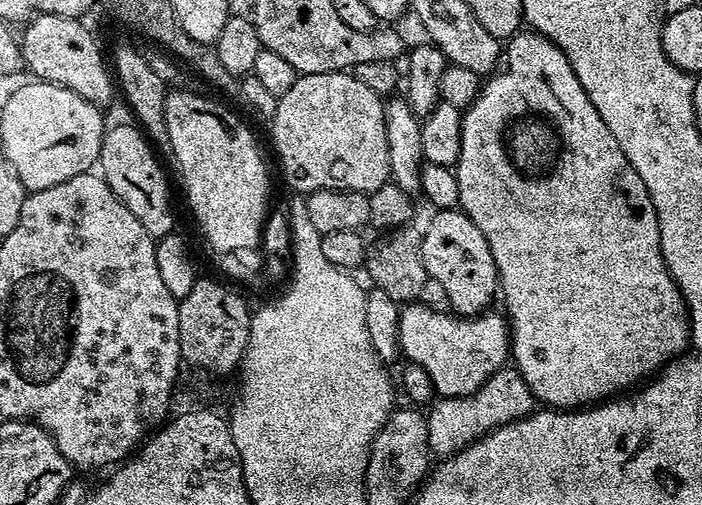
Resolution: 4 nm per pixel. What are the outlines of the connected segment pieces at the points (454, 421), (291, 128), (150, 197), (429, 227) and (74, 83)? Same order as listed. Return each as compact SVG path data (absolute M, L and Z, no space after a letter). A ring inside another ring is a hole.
M501 370L489 378L482 388L472 396L449 396L437 399L428 417L428 444L433 453L440 458L449 458L463 451L464 448L483 439L489 432L513 424L532 415L537 407L537 400L526 386L519 374L507 376L507 371Z
M351 71L297 75L294 86L290 86L290 90L286 90L286 94L278 97L276 112L270 121L270 127L272 127L272 144L276 147L276 156L280 159L280 168L284 171L285 182L296 191L296 194L311 194L313 192L319 192L322 188L333 188L336 192L373 194L379 191L384 185L387 185L390 180L390 150L386 142L384 105L385 101L382 97L374 90L370 90L370 86L366 86L366 82L362 82Z
M135 123L116 124L113 128L111 125L104 133L98 168L126 210L146 226L151 236L159 238L173 231L172 192L168 189L168 176L156 155L157 149Z
M440 210L435 215L432 221L427 221L422 238L422 261L425 262L428 279L444 291L455 315L461 318L481 315L491 305L488 303L498 296L494 254L490 254L490 246L486 238L482 238L482 230L470 222L465 212Z
M37 15L27 25L24 36L22 32L22 60L37 81L61 84L91 104L104 106L112 92L114 96L114 76L95 38L80 23L84 22L70 16Z

